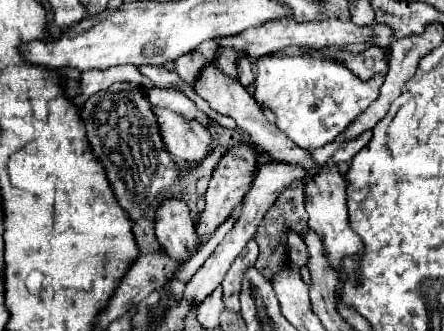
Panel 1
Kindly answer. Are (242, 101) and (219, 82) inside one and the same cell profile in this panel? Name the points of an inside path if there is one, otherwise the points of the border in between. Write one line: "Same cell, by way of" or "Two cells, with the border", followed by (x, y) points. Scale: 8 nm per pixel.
Same cell, by way of (233, 104)

